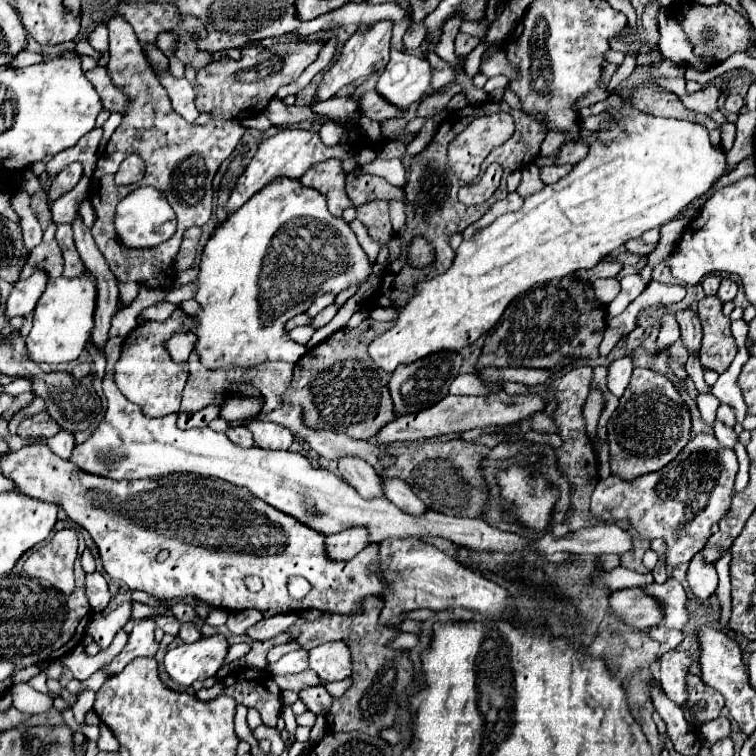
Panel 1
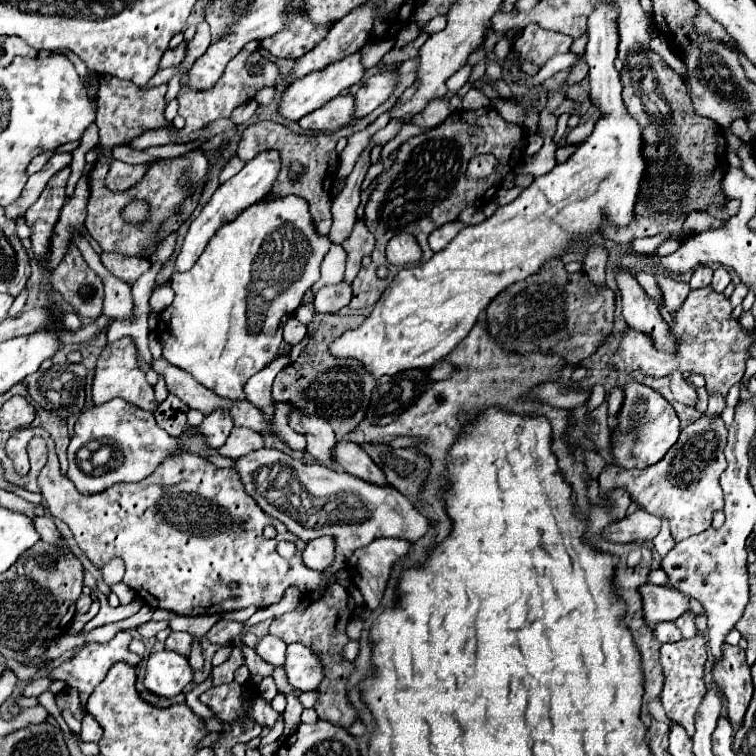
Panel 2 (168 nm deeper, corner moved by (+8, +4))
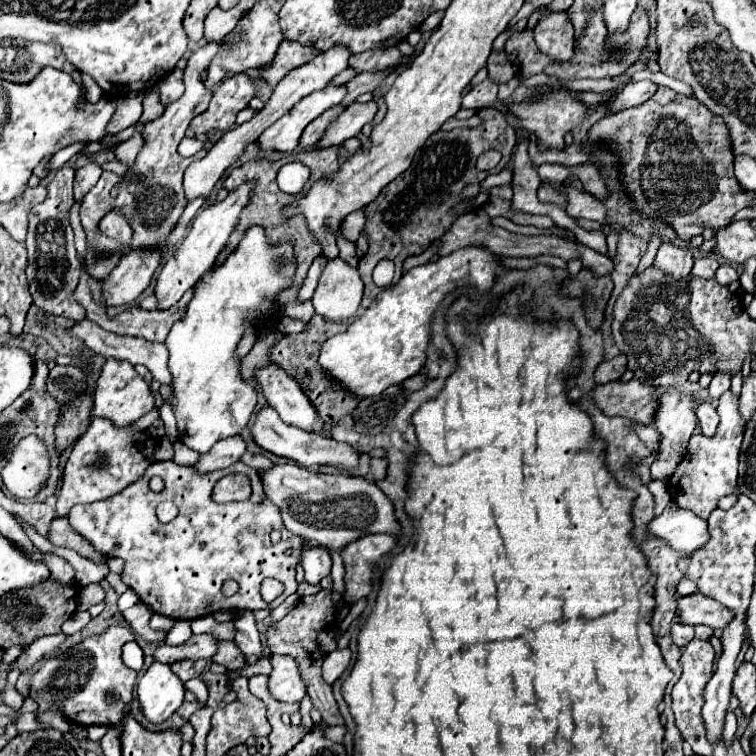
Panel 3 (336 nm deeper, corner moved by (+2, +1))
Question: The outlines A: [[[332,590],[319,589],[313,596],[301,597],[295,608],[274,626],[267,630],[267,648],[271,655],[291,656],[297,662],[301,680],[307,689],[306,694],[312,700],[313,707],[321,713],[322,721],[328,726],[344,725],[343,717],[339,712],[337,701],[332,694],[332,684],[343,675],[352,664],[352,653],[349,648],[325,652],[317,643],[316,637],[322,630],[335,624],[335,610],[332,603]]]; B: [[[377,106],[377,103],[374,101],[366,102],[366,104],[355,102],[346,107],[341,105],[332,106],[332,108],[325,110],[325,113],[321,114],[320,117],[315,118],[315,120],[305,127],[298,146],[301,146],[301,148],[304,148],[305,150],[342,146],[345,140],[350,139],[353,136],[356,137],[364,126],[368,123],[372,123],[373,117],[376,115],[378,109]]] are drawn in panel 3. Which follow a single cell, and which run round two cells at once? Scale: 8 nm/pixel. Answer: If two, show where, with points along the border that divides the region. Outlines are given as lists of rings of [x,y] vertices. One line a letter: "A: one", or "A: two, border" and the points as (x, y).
A: two, border (327, 654), (321, 664), (321, 676), (325, 682), (331, 685)
B: two, border (344, 107), (342, 112), (324, 130), (313, 147)

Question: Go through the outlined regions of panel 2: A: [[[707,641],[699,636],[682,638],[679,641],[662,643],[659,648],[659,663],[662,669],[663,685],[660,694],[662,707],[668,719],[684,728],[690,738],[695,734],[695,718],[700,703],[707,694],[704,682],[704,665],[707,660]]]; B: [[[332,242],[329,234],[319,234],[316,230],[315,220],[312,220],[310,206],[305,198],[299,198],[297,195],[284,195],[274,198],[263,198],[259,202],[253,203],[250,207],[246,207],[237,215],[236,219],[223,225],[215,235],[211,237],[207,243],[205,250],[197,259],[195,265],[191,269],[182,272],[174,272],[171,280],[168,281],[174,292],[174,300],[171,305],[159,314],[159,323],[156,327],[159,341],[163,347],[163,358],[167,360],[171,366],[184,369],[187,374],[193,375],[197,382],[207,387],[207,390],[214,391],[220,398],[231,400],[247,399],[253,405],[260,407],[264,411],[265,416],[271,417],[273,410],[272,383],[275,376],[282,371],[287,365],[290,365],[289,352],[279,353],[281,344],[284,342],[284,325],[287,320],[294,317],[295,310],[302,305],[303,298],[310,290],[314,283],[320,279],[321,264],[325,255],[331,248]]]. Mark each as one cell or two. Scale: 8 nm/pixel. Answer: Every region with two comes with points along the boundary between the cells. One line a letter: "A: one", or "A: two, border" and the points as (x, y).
A: one
B: two, border (279, 353), (243, 385), (245, 398)

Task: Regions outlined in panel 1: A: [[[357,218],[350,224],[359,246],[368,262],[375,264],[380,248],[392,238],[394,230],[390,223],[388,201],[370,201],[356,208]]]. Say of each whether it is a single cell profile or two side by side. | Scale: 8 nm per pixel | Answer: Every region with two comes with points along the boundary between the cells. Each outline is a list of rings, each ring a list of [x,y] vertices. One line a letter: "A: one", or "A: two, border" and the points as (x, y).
A: two, border (355, 218), (367, 232), (380, 247)

